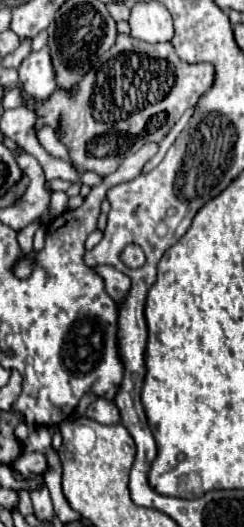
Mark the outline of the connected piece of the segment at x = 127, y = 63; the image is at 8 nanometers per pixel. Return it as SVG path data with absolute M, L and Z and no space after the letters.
M119 33L115 47L83 77L75 93L57 89L45 99L41 111L37 111L37 127L49 123L55 129L57 119L63 119L65 137L61 141L69 149L73 165L105 177L145 143L159 143L181 115L199 101L199 95L211 87L211 79L213 67L209 63L183 63L171 43L149 45Z

